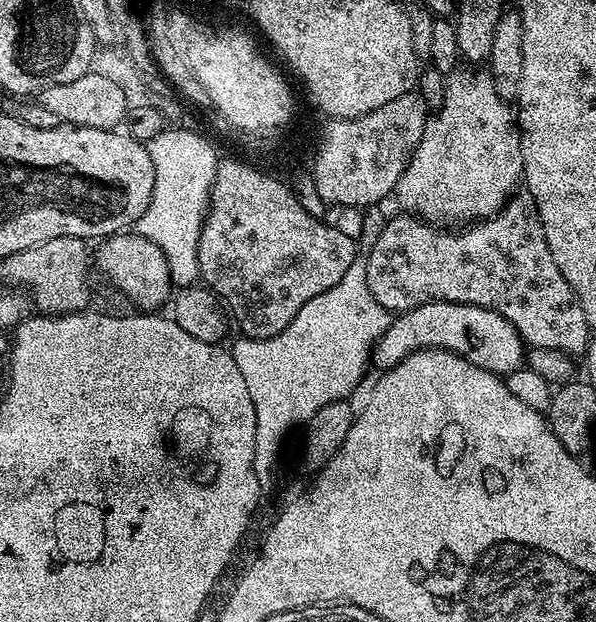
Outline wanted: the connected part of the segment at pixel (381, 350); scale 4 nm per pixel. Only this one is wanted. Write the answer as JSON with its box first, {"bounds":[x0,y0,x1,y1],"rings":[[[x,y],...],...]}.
{"bounds":[373,302,525,376],"rings":[[[422,302],[417,308],[392,317],[390,328],[375,345],[373,362],[379,365],[380,371],[391,370],[414,350],[448,350],[469,360],[469,364],[500,376],[512,374],[525,366],[523,337],[509,320],[492,310],[460,302]]]}

